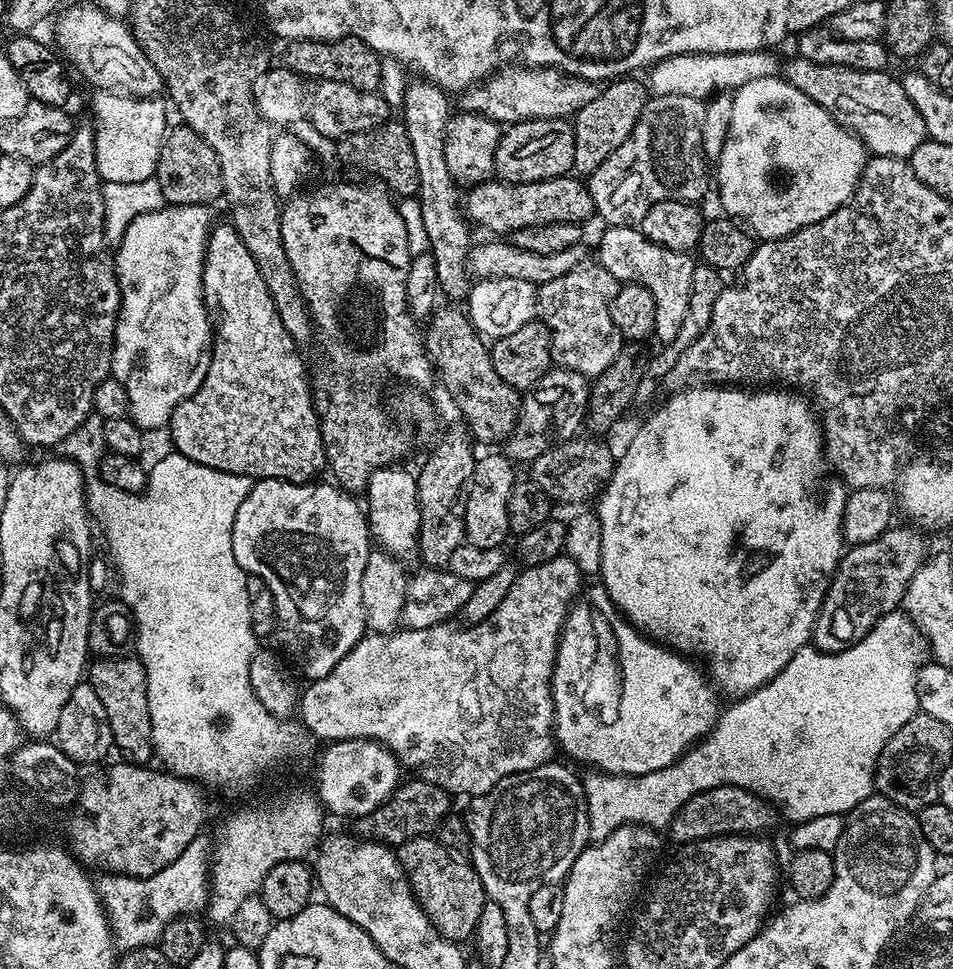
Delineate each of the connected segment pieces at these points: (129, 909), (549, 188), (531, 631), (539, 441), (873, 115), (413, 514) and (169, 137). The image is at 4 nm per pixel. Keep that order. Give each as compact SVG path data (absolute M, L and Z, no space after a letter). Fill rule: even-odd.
M197 838L170 862L158 874L153 876L117 876L108 874L103 877L104 881L98 884L98 899L104 911L114 944L117 949L127 950L130 948L147 948L159 941L162 930L170 921L177 918L187 917L192 914L196 907L203 905L206 900L206 869L210 864L210 848L203 844L203 839Z
M575 175L559 176L539 180L537 184L510 184L499 178L485 180L482 184L469 187L466 216L469 221L477 220L496 232L511 234L517 228L535 224L578 224L594 216L596 203L588 193L588 185Z
M561 554L553 558L550 562L542 562L538 566L533 568L524 568L521 571L520 577L515 577L512 580L512 585L510 590L506 594L506 598L502 598L502 602L494 610L494 614L491 618L483 623L475 626L465 627L463 630L465 632L456 632L453 636L440 636L441 629L439 627L435 628L410 628L407 630L397 630L391 634L365 634L360 641L355 644L350 651L346 654L346 658L342 658L342 662L338 662L338 666L334 666L334 670L330 670L330 674L326 674L320 680L311 681L307 686L308 689L303 689L302 695L298 700L298 716L304 719L304 724L317 736L318 739L324 740L323 742L335 742L337 740L377 740L379 744L384 745L384 747L391 750L395 754L396 759L400 761L401 765L405 769L408 768L412 772L417 772L421 776L421 781L424 784L433 784L435 788L441 788L443 792L451 794L453 797L465 796L465 798L471 798L474 796L482 796L484 793L490 791L490 789L500 780L505 780L507 776L514 775L515 772L525 772L531 768L537 768L542 766L545 762L551 761L553 759L552 751L555 753L557 751L558 745L556 743L556 738L554 735L554 721L556 719L556 711L554 710L554 702L552 701L552 667L556 665L556 650L560 647L560 633L564 631L564 622L568 618L569 611L577 599L578 593L581 591L580 580L582 581L582 573L580 567L575 564L575 562L570 559L567 554Z
M559 366L548 371L531 393L532 404L525 403L522 408L522 420L525 425L528 423L528 432L517 430L506 441L508 459L513 462L531 462L546 450L556 448L563 440L570 439L579 430L580 424L582 428L585 423L589 391L589 377L580 372Z
M803 58L792 60L785 68L784 65L782 68L783 79L789 80L794 87L802 90L802 94L818 102L818 106L830 112L843 128L856 133L872 156L911 158L914 150L918 150L918 146L929 139L926 122L914 106L914 102L906 94L903 83L897 77L895 80L894 77L888 75L887 71L859 72L853 68L839 68L833 64L816 64L813 60Z
M401 466L378 468L368 478L366 515L368 531L375 543L397 561L416 560L420 550L420 499L416 493L417 477Z
M187 126L179 127L173 132L171 129L163 139L154 179L158 181L159 189L162 190L167 205L211 205L211 200L219 201L222 196L220 167L214 150L210 150L210 146L206 146L206 142L194 129Z

